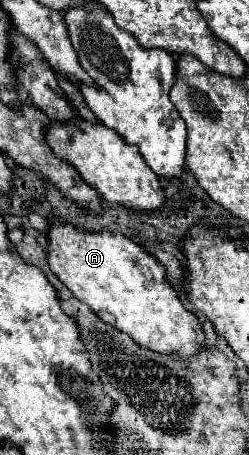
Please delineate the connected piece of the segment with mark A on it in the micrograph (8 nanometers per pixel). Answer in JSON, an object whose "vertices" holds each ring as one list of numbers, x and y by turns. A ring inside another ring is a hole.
{"vertices":[[51,224,49,230,49,268,55,272,57,278,73,292,73,296,87,304,103,322,115,326,117,330,123,330,129,334,139,346,151,348,157,354,175,354,179,358,189,358,203,348,205,334,201,330,201,324,193,312,189,312,177,290,171,286,171,282,165,276,165,268,151,256,145,248,137,246,135,242,127,240,123,234,113,232,83,232,77,230,71,224]]}

